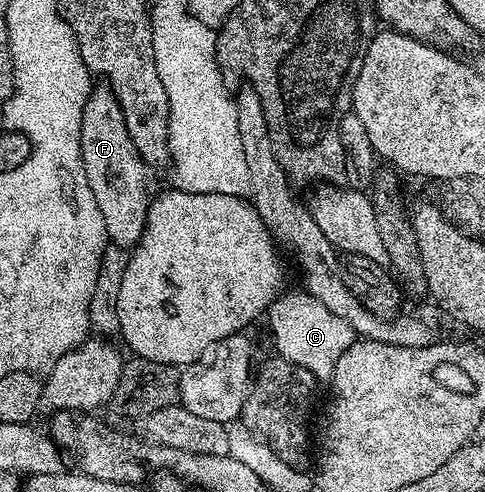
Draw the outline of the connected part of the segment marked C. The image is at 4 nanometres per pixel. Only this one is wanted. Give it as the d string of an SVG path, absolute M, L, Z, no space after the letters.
M303 290L287 292L277 296L266 313L268 328L272 331L272 344L276 347L275 355L289 364L306 369L321 381L331 381L338 358L342 358L342 354L346 354L352 345L352 328L345 320L338 318L338 314L330 314L330 310L326 310L326 306L322 306L322 302L310 293Z

